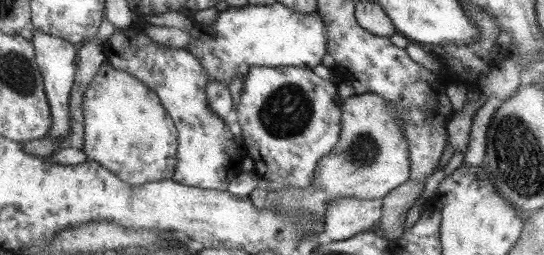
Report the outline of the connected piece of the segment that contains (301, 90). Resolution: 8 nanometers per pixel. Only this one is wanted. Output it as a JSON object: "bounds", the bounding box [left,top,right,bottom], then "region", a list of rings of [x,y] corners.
{"bounds":[232,66,341,187],"region":[[[252,66],[243,77],[240,102],[232,117],[242,127],[242,145],[246,155],[255,162],[257,176],[280,186],[308,187],[312,184],[318,161],[338,144],[341,133],[340,105],[336,85],[316,75],[310,68]]]}

